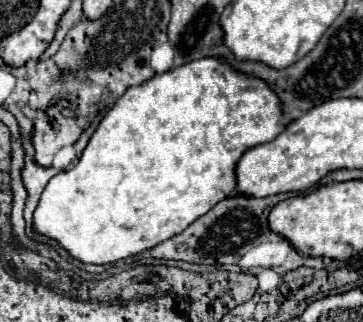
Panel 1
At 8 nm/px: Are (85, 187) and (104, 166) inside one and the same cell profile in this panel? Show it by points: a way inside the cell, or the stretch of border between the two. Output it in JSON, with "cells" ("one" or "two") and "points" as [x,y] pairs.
{"cells":"one","points":[[96,177]]}

